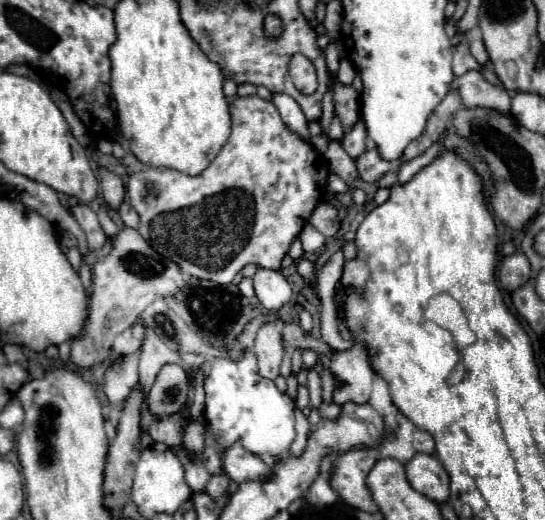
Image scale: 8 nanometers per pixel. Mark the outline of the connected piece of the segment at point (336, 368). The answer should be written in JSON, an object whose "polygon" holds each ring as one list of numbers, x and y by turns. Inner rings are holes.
{"polygon":[[354,346,346,352,334,352,330,356,330,374,338,380,342,380,340,388,334,388,332,402,344,404,344,402,356,402,366,404,372,392,372,380,374,372,364,358,364,350,360,346]]}

